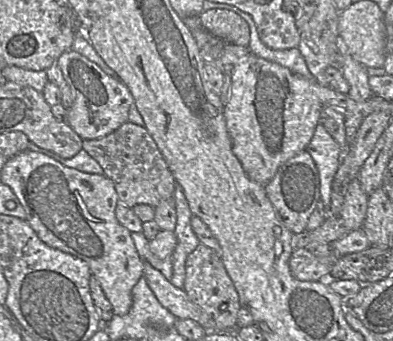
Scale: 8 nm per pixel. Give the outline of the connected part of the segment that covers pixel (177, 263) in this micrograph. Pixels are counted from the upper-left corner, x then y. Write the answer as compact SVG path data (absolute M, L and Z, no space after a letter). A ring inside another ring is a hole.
M177 183L173 198L175 200L177 217L174 231L177 237L177 244L172 254L173 274L170 282L175 287L183 289L185 283L186 259L200 242L191 227L191 218L193 214L189 208L182 187Z

